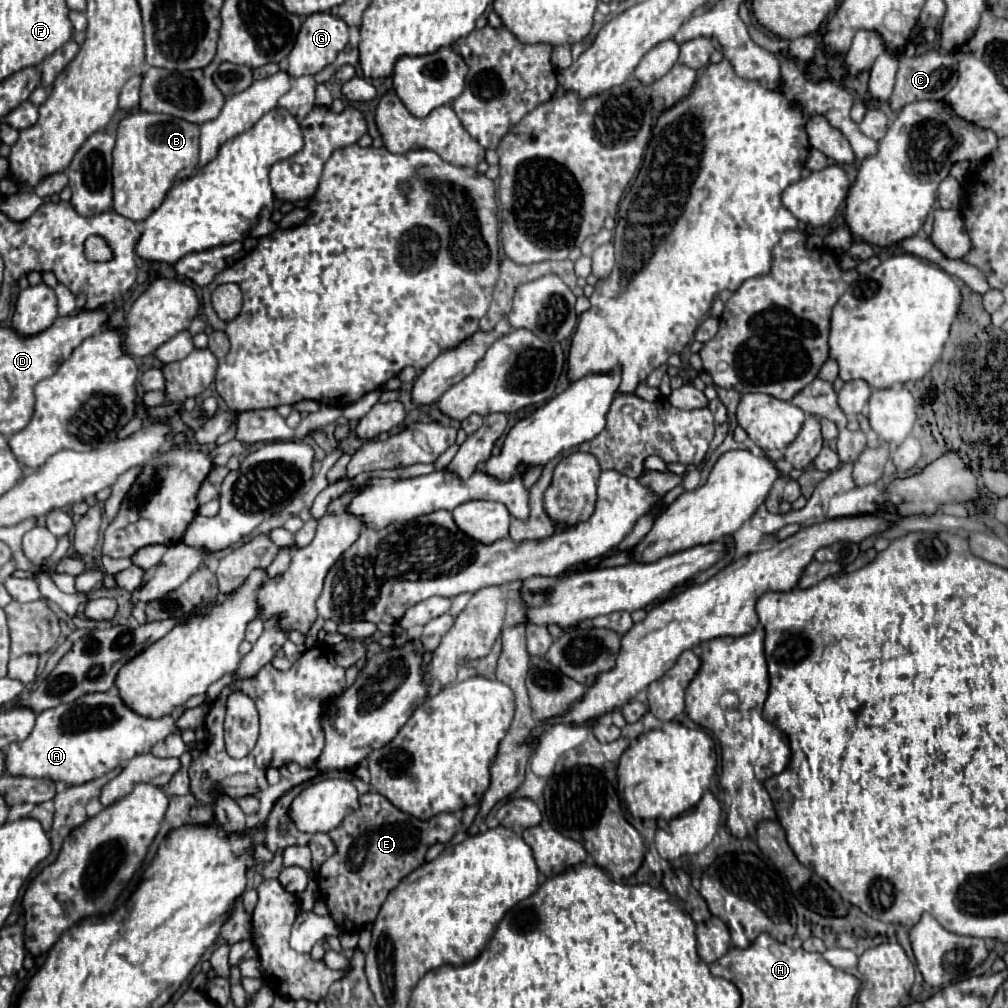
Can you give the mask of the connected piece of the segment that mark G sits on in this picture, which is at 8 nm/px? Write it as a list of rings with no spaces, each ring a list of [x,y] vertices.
[[[313,13],[309,15],[303,25],[301,31],[295,39],[295,45],[289,53],[289,67],[287,73],[289,77],[301,77],[301,75],[317,75],[321,69],[325,69],[327,65],[331,65],[335,61],[335,57],[339,55],[339,51],[345,49],[345,45],[349,43],[349,27],[337,19],[331,13]]]

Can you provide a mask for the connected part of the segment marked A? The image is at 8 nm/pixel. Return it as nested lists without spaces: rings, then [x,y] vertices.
[[[115,691],[83,695],[73,705],[57,705],[39,713],[31,735],[11,743],[5,751],[5,771],[9,775],[37,775],[37,779],[61,781],[67,787],[83,785],[113,771],[121,761],[149,751],[171,733],[177,733],[177,729],[169,715],[159,719],[141,717]]]

